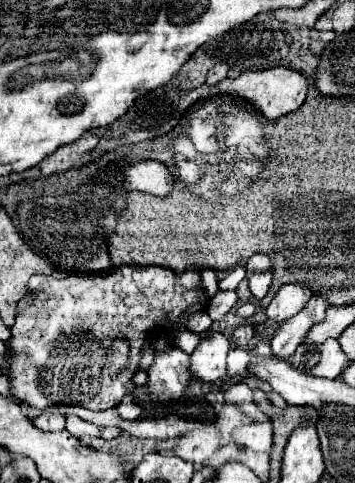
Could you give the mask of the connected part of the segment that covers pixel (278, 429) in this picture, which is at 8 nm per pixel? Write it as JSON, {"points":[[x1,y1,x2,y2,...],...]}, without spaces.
{"points":[[268,399,260,401,260,409,272,419,272,425,274,425,274,447,270,453,272,461,278,461,278,457,282,457,282,451,288,443,290,433,304,423,314,423,316,415,318,415,312,407,288,405,286,409,280,409,280,407,272,405]]}

